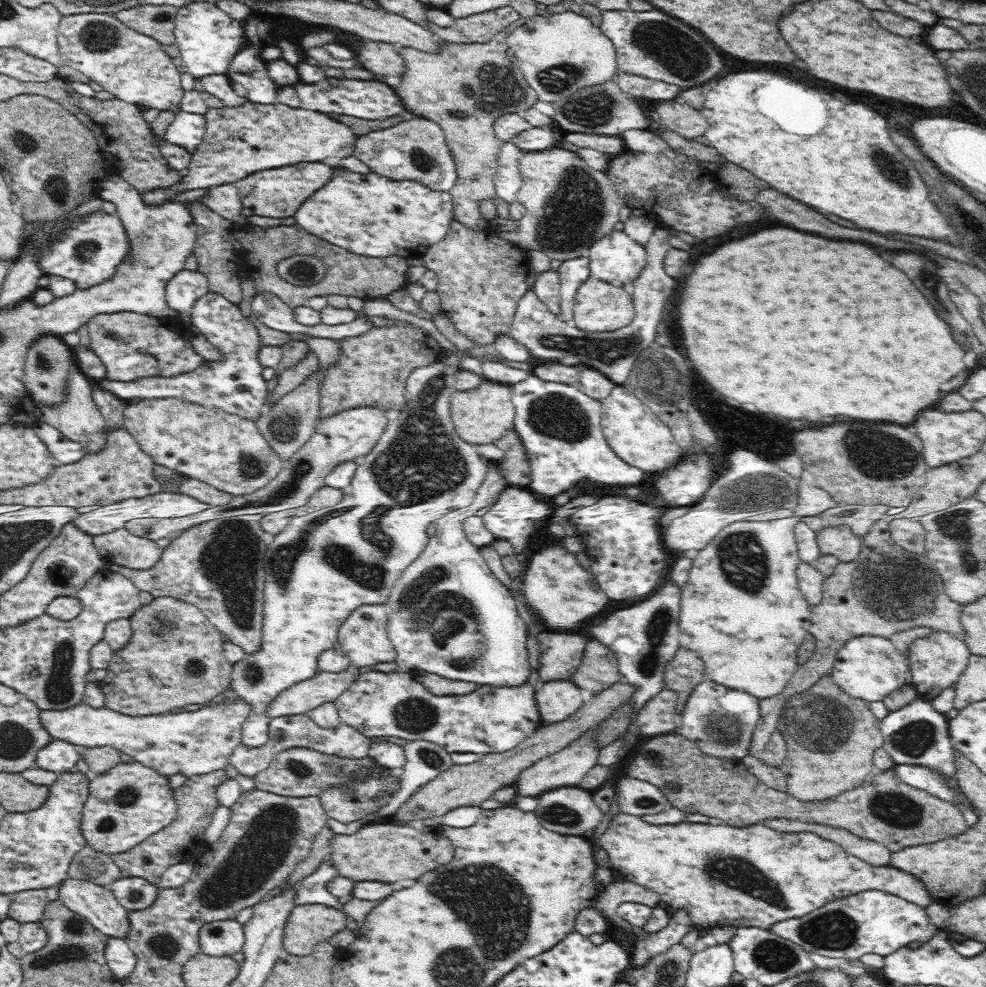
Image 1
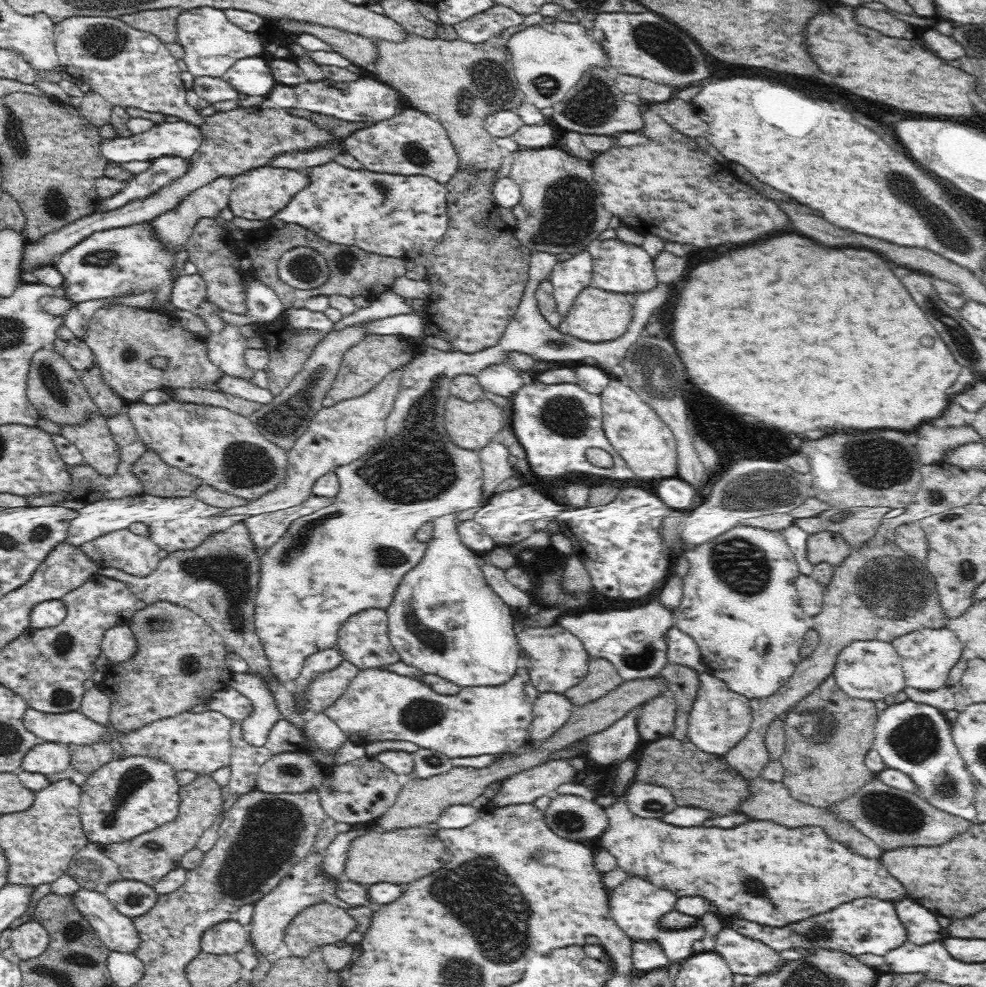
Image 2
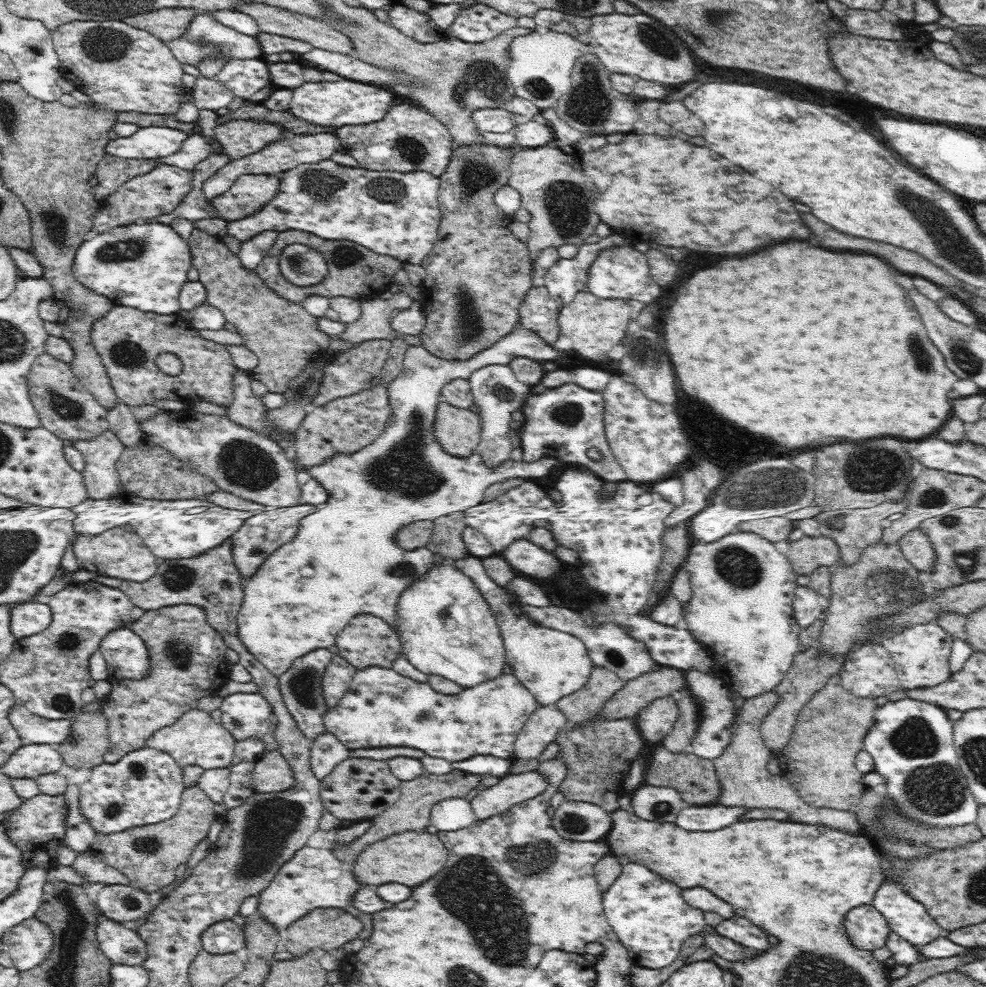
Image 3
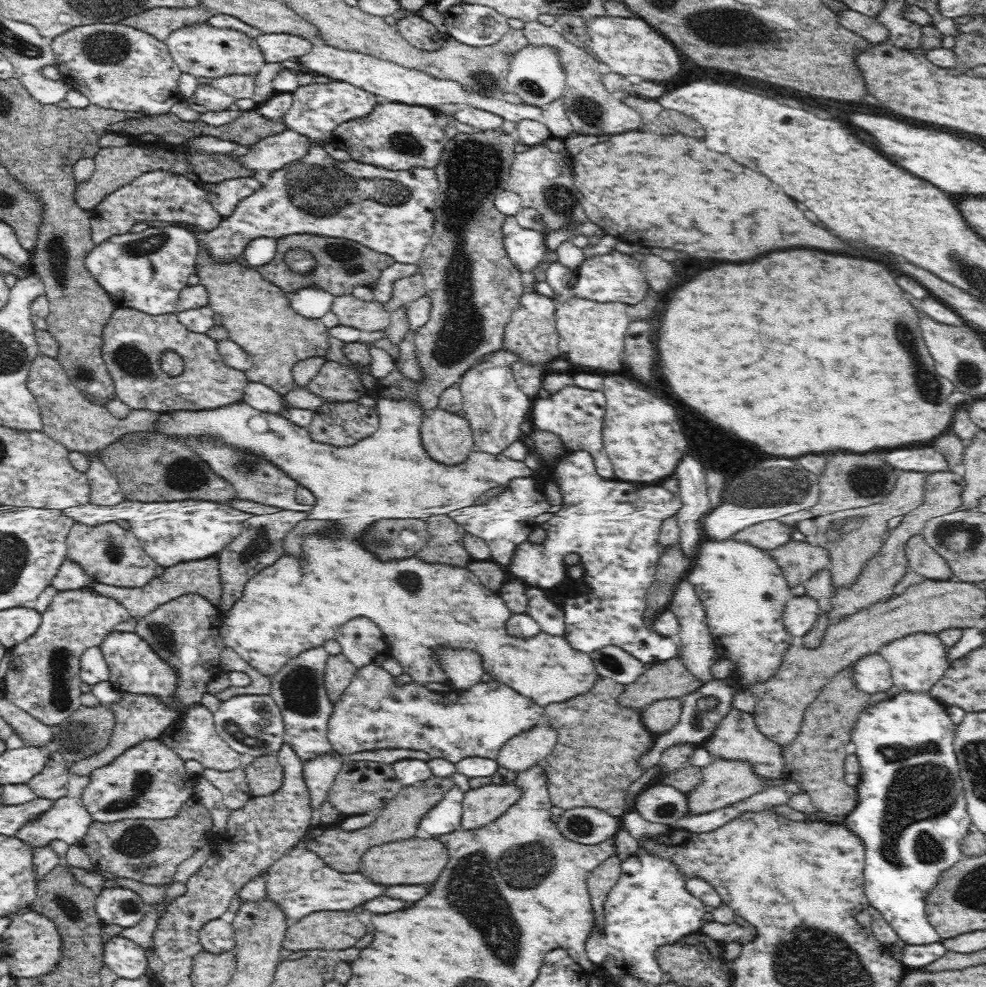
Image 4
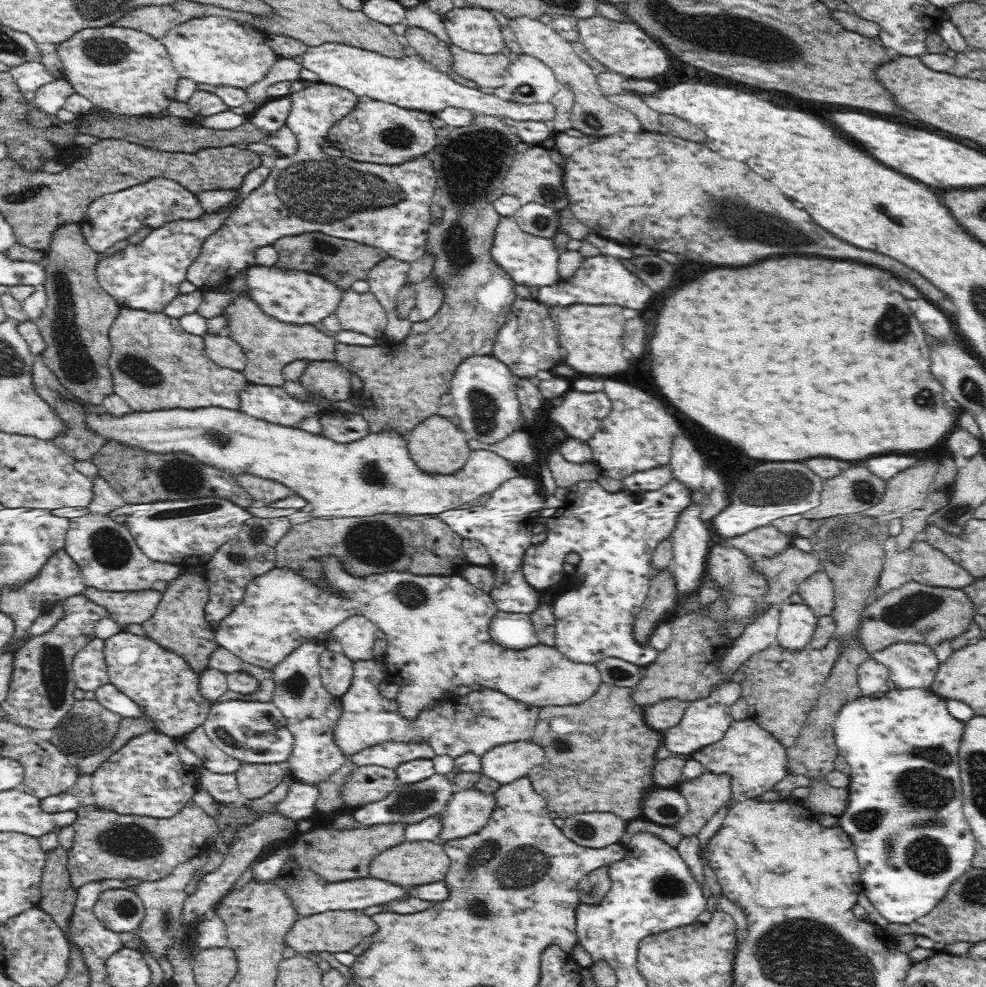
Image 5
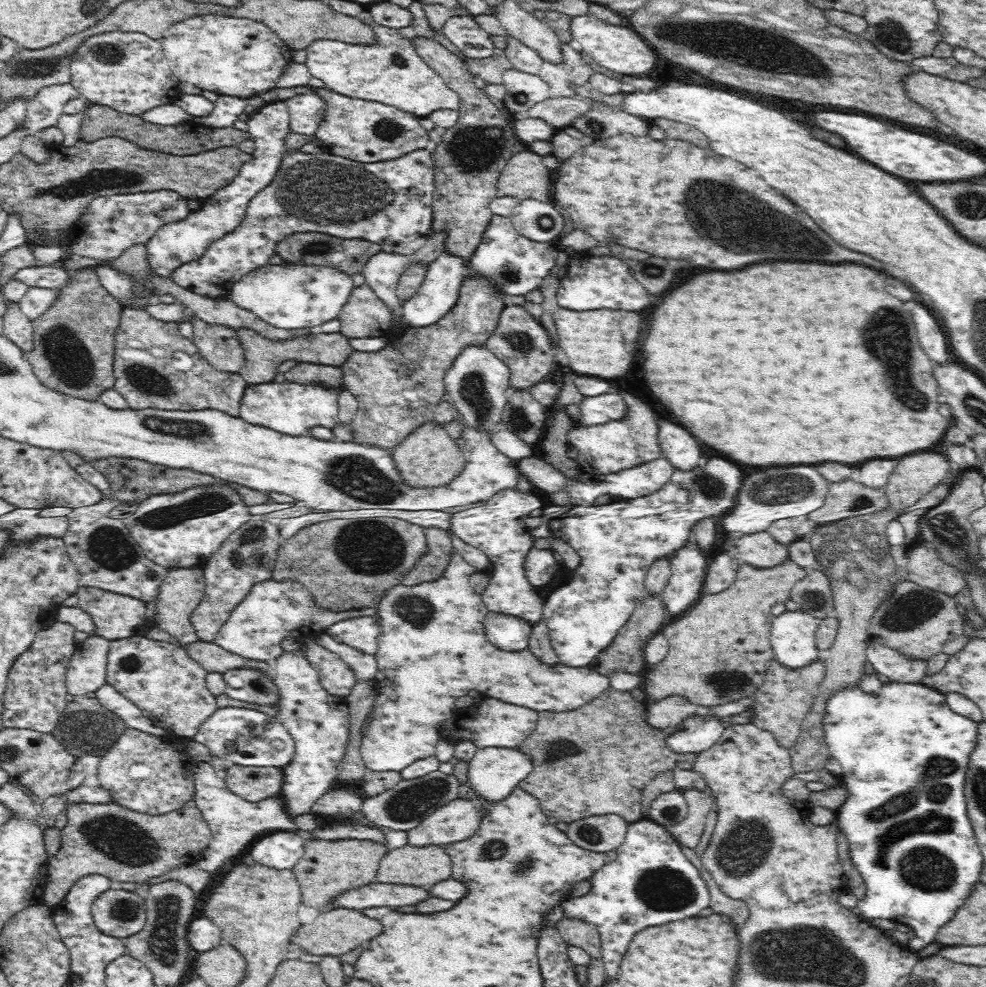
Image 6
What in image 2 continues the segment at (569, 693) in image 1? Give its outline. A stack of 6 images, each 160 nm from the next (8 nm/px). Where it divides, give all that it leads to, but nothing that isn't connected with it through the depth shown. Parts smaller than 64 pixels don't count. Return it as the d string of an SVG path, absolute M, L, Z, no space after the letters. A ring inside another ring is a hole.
M541 693L533 708L533 724L529 728L529 741L546 741L571 718L574 710L566 694Z

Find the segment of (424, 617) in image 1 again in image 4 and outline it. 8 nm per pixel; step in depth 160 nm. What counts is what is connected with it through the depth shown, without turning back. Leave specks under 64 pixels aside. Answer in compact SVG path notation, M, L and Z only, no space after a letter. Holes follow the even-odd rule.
M491 361L475 363L460 376L458 383L463 394L464 417L470 423L476 450L503 454L520 438L520 426L528 419L533 401L519 389L510 366L496 366ZM468 649L440 650L438 664L458 691L470 690L483 681L480 674L484 674L484 665L480 666L480 658L476 658L476 654L468 654Z

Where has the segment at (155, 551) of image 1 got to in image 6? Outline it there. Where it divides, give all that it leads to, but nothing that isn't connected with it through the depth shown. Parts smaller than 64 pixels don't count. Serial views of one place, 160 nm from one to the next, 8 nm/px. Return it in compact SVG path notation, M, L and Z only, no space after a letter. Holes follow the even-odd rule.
M102 491L102 494L102 500L95 505L75 508L67 515L69 527L62 539L77 568L80 586L102 589L141 601L156 600L159 586L169 569L144 556L122 519L109 516L121 502L111 496L109 491Z

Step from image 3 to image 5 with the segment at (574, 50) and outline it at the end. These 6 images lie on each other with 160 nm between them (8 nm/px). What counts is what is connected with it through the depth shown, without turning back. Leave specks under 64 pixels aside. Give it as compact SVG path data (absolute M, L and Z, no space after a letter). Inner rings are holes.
M517 56L508 66L505 88L514 94L514 101L524 104L550 103L559 91L560 82L554 71L535 56Z

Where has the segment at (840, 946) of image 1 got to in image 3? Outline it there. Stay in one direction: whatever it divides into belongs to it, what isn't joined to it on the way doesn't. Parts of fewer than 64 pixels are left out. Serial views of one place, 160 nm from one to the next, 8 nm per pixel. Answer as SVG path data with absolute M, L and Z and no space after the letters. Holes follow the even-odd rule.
M872 904L856 906L848 911L843 927L856 947L869 951L886 947L889 934L893 932L884 915ZM735 915L732 918L724 919L715 927L715 932L726 938L731 938L742 946L755 948L756 950L766 950L770 946L768 934L759 926L753 924L747 918Z

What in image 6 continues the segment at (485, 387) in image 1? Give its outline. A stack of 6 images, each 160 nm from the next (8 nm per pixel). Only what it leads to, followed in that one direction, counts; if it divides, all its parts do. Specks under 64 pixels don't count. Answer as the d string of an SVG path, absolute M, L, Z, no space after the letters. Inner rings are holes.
M433 420L420 425L392 449L393 462L402 481L410 488L439 488L448 485L465 467L460 441L450 437L442 424Z

